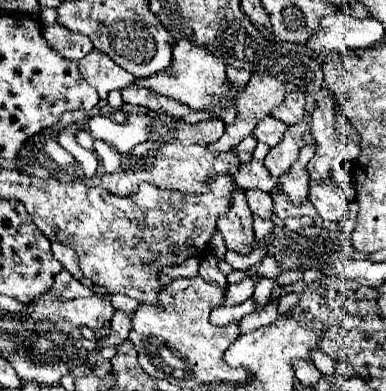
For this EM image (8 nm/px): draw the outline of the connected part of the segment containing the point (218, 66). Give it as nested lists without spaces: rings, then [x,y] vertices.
[[[180,40],[176,42],[176,46],[172,48],[172,64],[170,68],[166,68],[164,72],[152,74],[144,80],[134,80],[134,84],[138,88],[148,88],[156,94],[162,94],[166,98],[172,98],[180,104],[186,104],[192,110],[202,110],[202,108],[210,108],[214,110],[216,118],[220,118],[222,122],[230,122],[232,120],[232,108],[234,108],[234,100],[228,100],[224,96],[224,84],[226,84],[226,62],[222,58],[212,56],[206,48],[198,48],[194,44],[190,44],[188,40]]]

